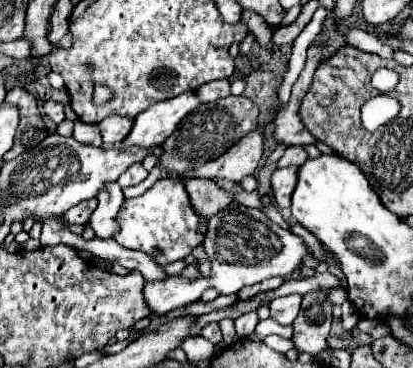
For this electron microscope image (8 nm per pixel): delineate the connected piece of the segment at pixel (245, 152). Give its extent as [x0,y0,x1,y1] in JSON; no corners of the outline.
[181,124,265,184]

